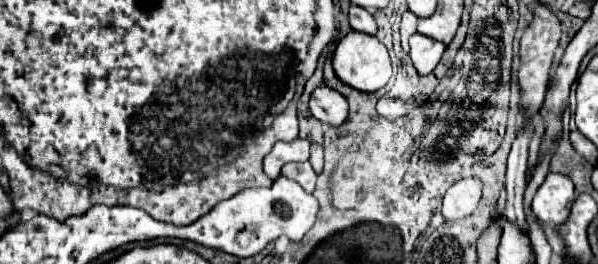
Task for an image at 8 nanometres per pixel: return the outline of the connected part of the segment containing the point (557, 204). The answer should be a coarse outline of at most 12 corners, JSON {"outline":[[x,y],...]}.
{"outline":[[549,171],[533,197],[533,213],[549,225],[567,219],[573,181]]}

